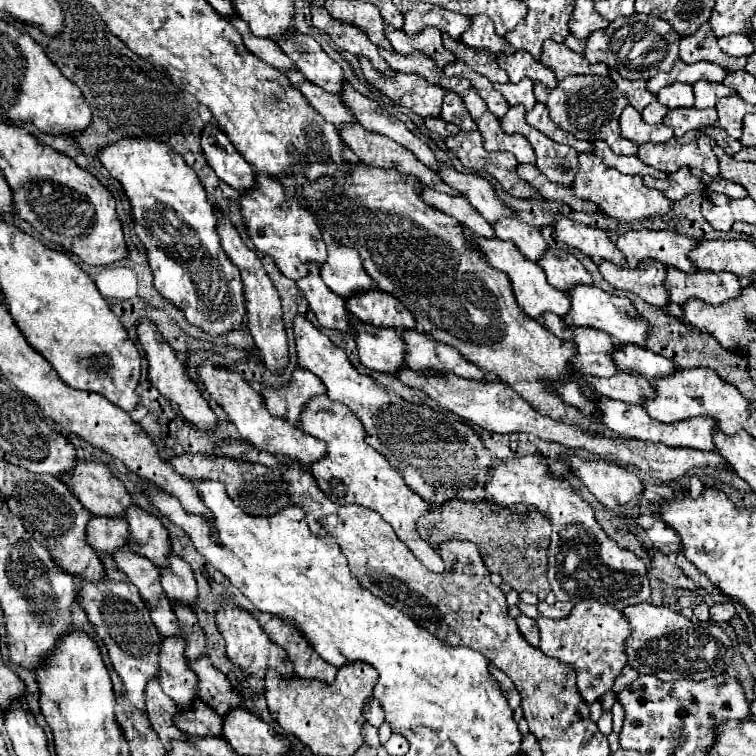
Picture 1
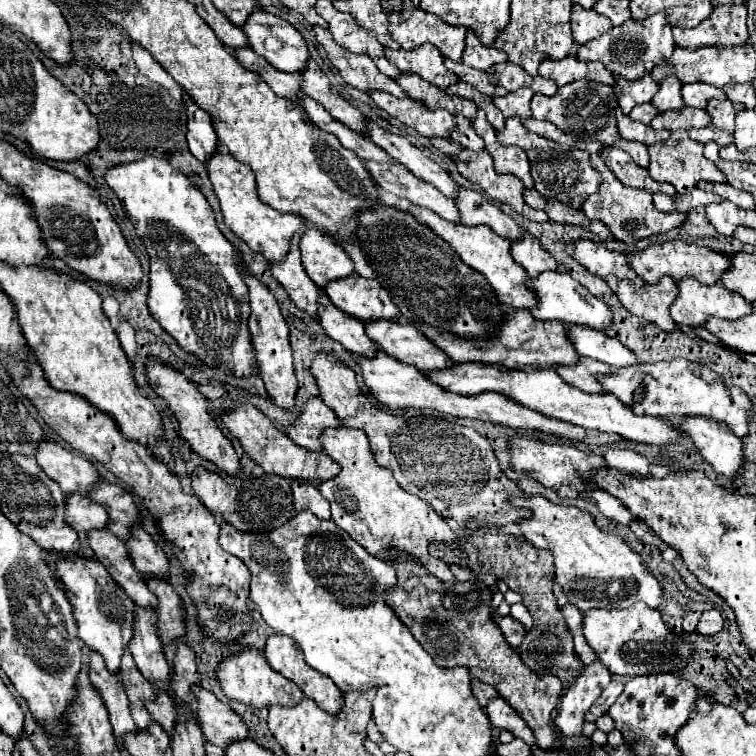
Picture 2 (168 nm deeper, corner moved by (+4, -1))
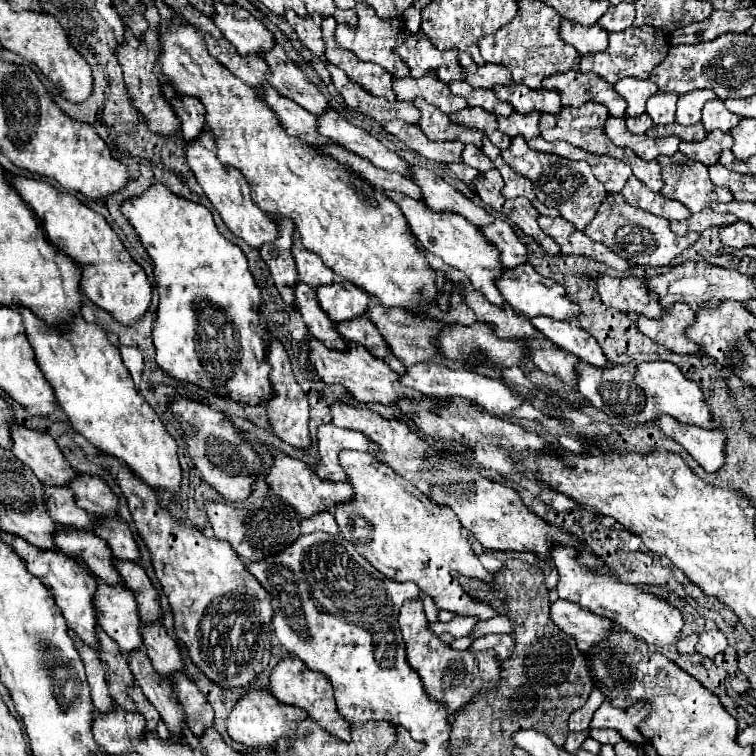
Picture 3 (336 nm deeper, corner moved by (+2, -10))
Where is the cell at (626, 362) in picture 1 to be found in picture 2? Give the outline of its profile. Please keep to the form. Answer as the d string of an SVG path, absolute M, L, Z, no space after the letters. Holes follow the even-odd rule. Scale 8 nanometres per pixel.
M568 327L566 335L578 355L604 361L614 369L638 365L638 357L628 347L624 347L620 341L614 341L606 333L584 327Z

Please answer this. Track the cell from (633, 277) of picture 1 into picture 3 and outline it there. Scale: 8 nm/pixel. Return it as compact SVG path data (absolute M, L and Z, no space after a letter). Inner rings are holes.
M676 302L670 310L664 310L660 318L652 320L642 314L636 318L636 326L642 334L678 354L700 354L700 348L684 336L684 328L694 322L694 310Z

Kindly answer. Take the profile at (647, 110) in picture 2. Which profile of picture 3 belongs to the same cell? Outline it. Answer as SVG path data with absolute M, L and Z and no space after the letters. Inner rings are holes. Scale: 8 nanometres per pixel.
M642 114L638 118L626 118L626 124L628 124L628 130L632 134L644 134L654 122L652 122L652 118L648 114Z

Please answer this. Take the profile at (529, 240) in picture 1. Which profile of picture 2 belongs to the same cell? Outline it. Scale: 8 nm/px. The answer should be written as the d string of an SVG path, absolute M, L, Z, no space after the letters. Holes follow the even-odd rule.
M460 187L460 193L454 199L454 203L460 213L460 223L464 225L488 225L492 231L510 241L520 239L522 237L520 233L524 233L520 225L514 223L512 217L502 213L490 199L472 189Z

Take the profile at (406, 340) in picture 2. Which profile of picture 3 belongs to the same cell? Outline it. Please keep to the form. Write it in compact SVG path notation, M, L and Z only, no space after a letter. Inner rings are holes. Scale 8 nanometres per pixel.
M366 316L354 318L350 322L340 322L336 326L338 326L338 332L342 336L346 336L346 340L366 346L366 350L370 350L370 354L374 354L376 358L382 358L400 376L406 374L406 366L398 358L394 358L390 346L386 346L386 340L378 334L378 328L374 328L374 324Z

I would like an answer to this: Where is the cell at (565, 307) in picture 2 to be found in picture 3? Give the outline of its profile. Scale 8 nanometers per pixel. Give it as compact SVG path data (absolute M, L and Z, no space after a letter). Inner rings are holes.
M522 264L516 266L514 270L504 270L502 278L496 282L500 294L504 296L504 300L522 316L526 318L536 318L536 316L548 316L554 320L578 320L580 316L580 306L576 302L572 302L566 294L566 288L558 282L554 282L552 278L544 278L540 276L530 264Z

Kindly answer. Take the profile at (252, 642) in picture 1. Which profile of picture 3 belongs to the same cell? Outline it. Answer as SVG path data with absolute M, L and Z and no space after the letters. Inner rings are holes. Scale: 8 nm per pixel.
M250 686L244 696L234 704L228 720L226 720L226 728L228 728L228 734L238 740L238 742L244 742L248 746L272 746L280 736L290 736L298 722L304 720L308 714L306 710L298 708L298 706L290 706L290 704L284 704L280 700L276 700L270 690L266 688L258 688L258 686Z

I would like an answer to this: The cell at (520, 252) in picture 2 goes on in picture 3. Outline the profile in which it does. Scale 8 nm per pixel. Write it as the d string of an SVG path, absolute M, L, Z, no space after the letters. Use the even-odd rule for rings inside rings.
M496 220L494 224L482 228L482 232L484 232L496 246L500 246L502 264L504 264L506 268L514 268L514 266L520 266L522 262L528 262L528 246L524 244L522 238L518 238L518 234L510 228L508 222Z

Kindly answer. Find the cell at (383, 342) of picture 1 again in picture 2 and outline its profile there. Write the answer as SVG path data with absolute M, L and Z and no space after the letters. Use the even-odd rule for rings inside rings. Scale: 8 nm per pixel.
M324 291L318 297L316 317L318 317L324 333L330 339L338 341L350 353L354 353L358 357L372 357L378 353L378 345L374 341L370 341L364 333L364 323L360 323L358 319L336 309Z

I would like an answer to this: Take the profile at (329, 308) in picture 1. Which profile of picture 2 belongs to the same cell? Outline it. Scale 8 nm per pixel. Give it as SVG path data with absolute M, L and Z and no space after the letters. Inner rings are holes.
M296 233L296 237L292 237L292 249L288 251L288 257L284 257L284 261L276 263L270 261L270 271L272 277L288 291L290 299L296 303L298 309L316 315L316 299L320 295L320 287L316 287L310 277L306 275L302 261L300 261L300 233Z

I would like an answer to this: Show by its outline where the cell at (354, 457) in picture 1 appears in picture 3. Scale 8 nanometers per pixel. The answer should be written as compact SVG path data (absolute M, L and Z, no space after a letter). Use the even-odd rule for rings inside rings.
M342 450L338 460L350 478L354 500L336 506L334 516L340 534L354 544L356 552L386 578L418 584L422 592L434 598L438 608L486 620L486 604L470 598L452 574L458 572L492 582L492 574L480 564L470 542L462 536L462 526L454 512L434 504L412 482L398 476L390 466L378 462L368 452Z

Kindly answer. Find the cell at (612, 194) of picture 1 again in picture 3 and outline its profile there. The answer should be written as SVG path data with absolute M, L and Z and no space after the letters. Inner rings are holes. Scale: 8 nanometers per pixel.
M608 194L608 198L598 208L594 220L586 226L584 232L588 238L610 246L620 258L626 258L630 264L650 264L650 266L666 266L672 258L676 258L682 250L686 250L690 244L698 240L698 232L688 232L678 238L668 228L666 218L630 206L622 194Z

